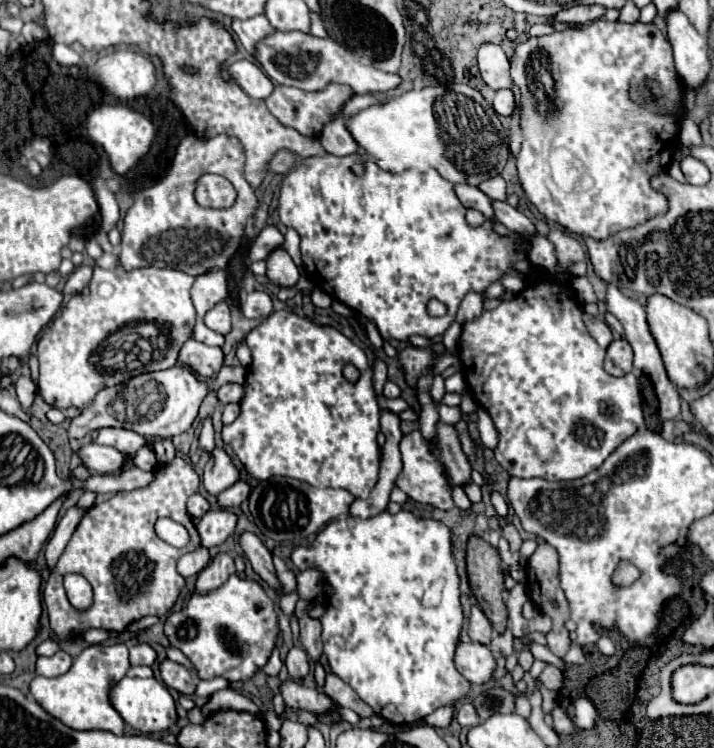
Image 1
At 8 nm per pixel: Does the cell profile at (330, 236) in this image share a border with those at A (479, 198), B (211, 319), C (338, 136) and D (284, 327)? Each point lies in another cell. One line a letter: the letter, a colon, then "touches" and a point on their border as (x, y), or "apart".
A: touches (458, 198)
B: apart
C: touches (343, 155)
D: apart

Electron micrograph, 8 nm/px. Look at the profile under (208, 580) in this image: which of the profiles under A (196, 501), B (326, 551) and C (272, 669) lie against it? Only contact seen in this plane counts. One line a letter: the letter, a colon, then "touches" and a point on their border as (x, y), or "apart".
A: apart
B: apart
C: apart

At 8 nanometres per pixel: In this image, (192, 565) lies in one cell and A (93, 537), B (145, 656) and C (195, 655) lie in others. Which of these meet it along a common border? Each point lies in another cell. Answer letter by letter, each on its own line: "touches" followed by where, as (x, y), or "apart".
A: touches (179, 559)
B: apart
C: apart

